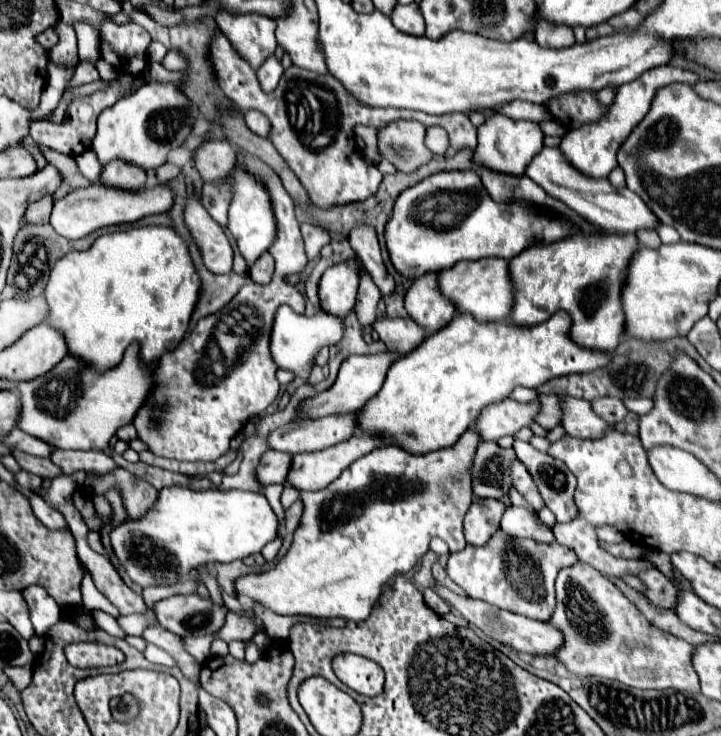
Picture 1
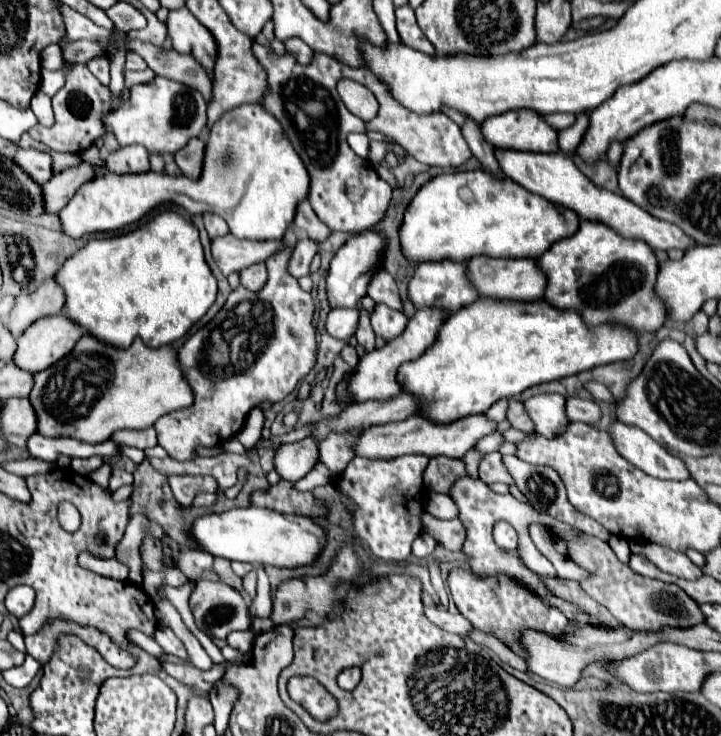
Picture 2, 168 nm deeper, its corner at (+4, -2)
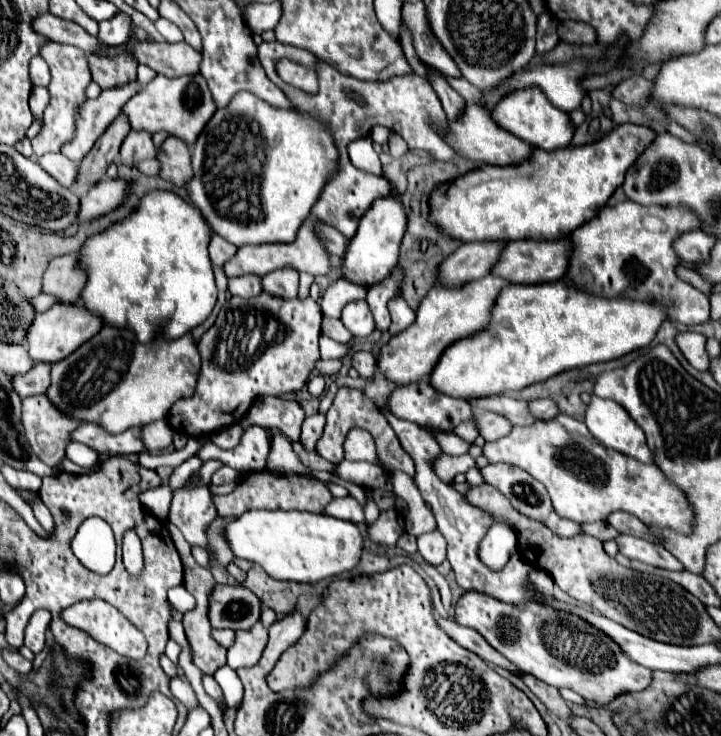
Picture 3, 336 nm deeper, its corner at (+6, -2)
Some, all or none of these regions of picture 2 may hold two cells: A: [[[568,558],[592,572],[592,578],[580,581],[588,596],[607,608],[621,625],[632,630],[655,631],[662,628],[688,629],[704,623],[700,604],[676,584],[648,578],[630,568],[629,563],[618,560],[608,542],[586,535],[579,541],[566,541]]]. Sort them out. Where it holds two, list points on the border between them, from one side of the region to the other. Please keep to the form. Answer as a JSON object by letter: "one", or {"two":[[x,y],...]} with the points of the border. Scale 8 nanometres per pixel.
{"A":"one"}

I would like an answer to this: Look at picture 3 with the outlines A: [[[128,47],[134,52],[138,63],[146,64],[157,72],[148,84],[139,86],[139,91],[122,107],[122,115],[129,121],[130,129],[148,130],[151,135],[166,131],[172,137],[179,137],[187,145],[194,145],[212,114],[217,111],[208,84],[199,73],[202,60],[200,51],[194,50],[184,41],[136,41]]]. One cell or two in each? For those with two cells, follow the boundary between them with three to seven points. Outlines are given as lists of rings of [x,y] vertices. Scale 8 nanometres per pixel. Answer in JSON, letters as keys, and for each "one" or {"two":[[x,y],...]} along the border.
{"A":{"two":[[198,73],[176,77],[157,74]]}}

